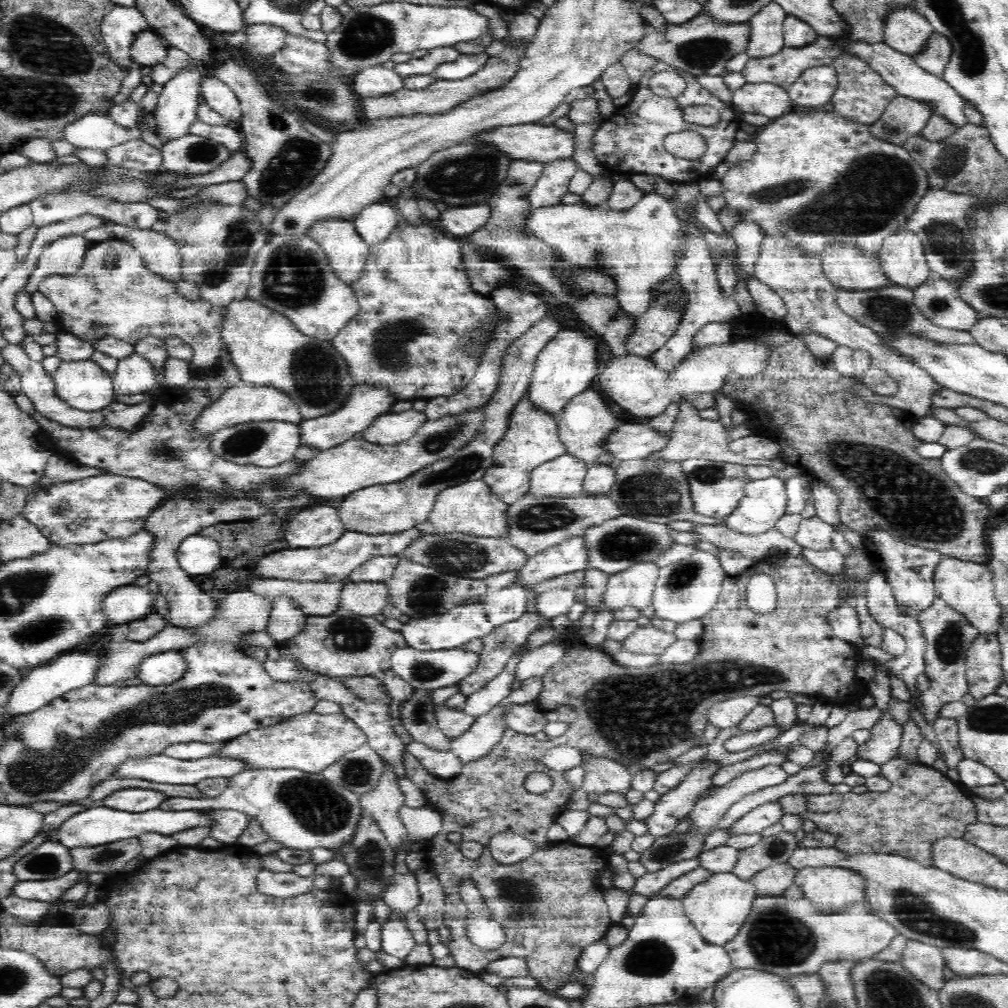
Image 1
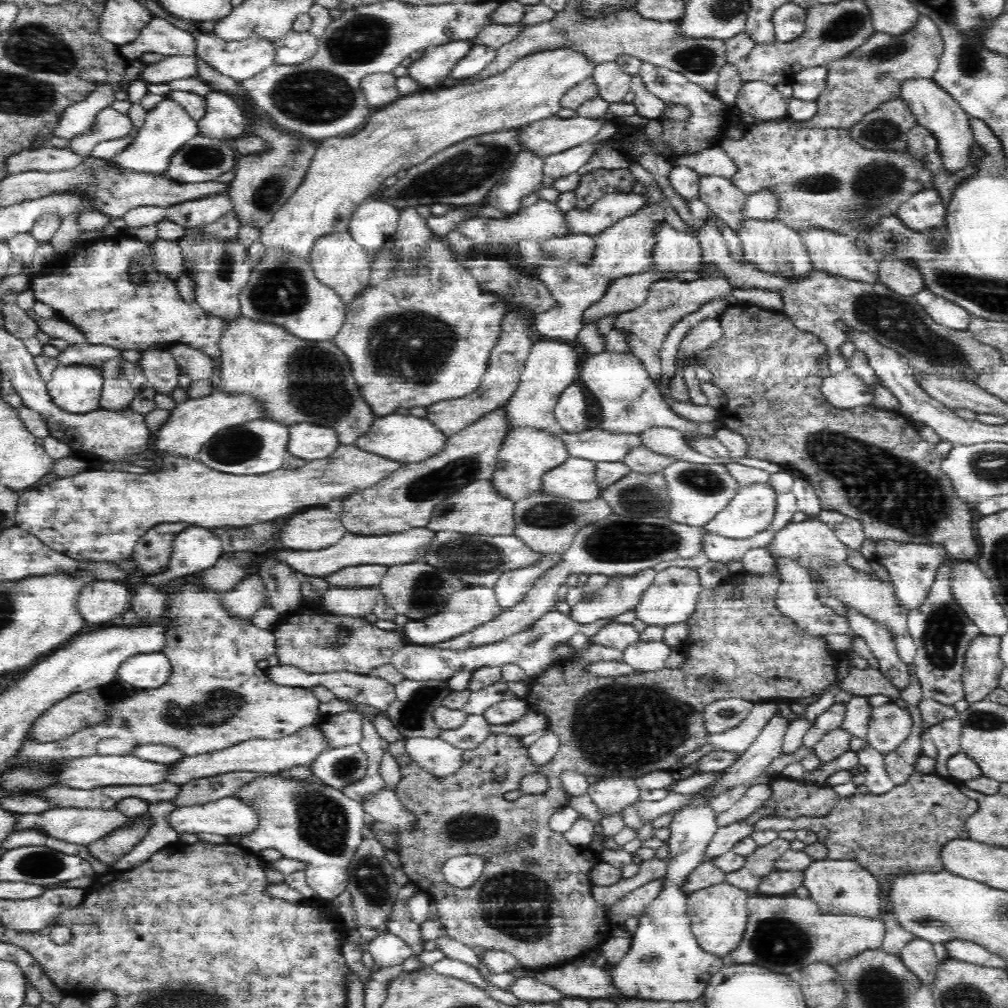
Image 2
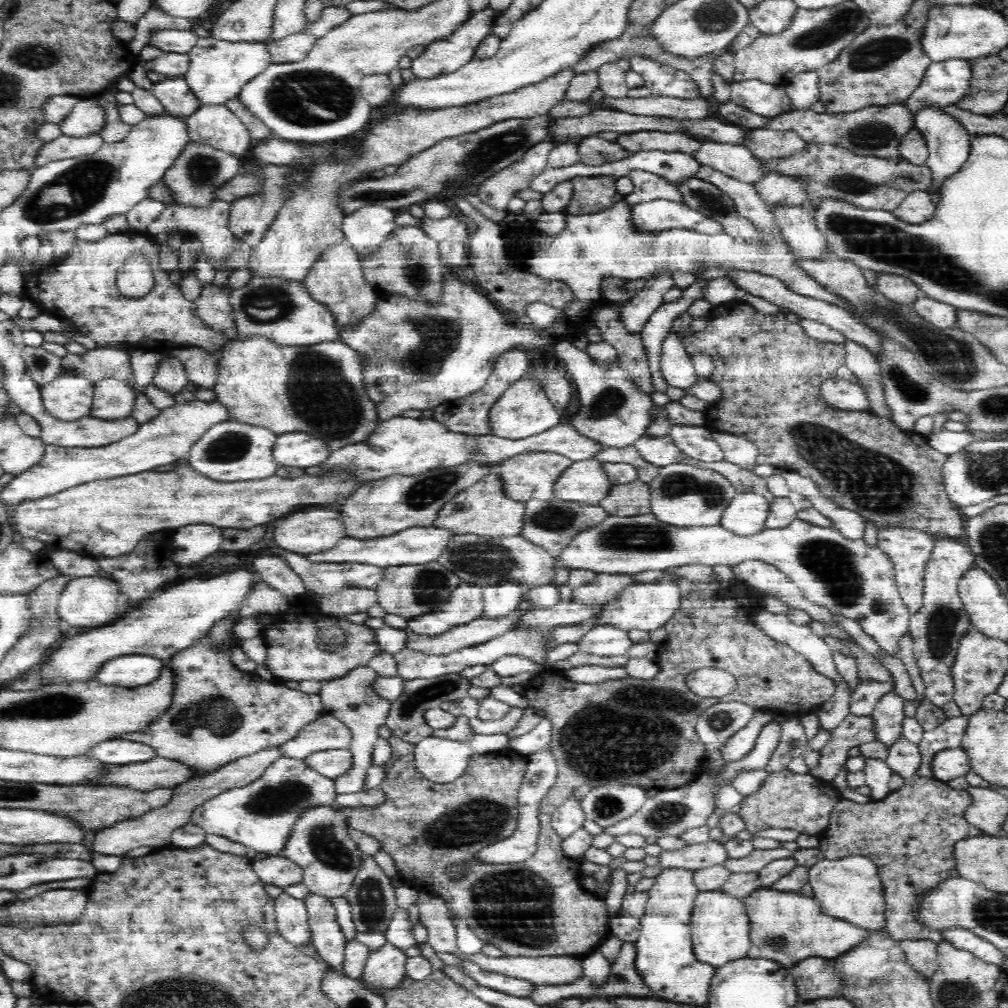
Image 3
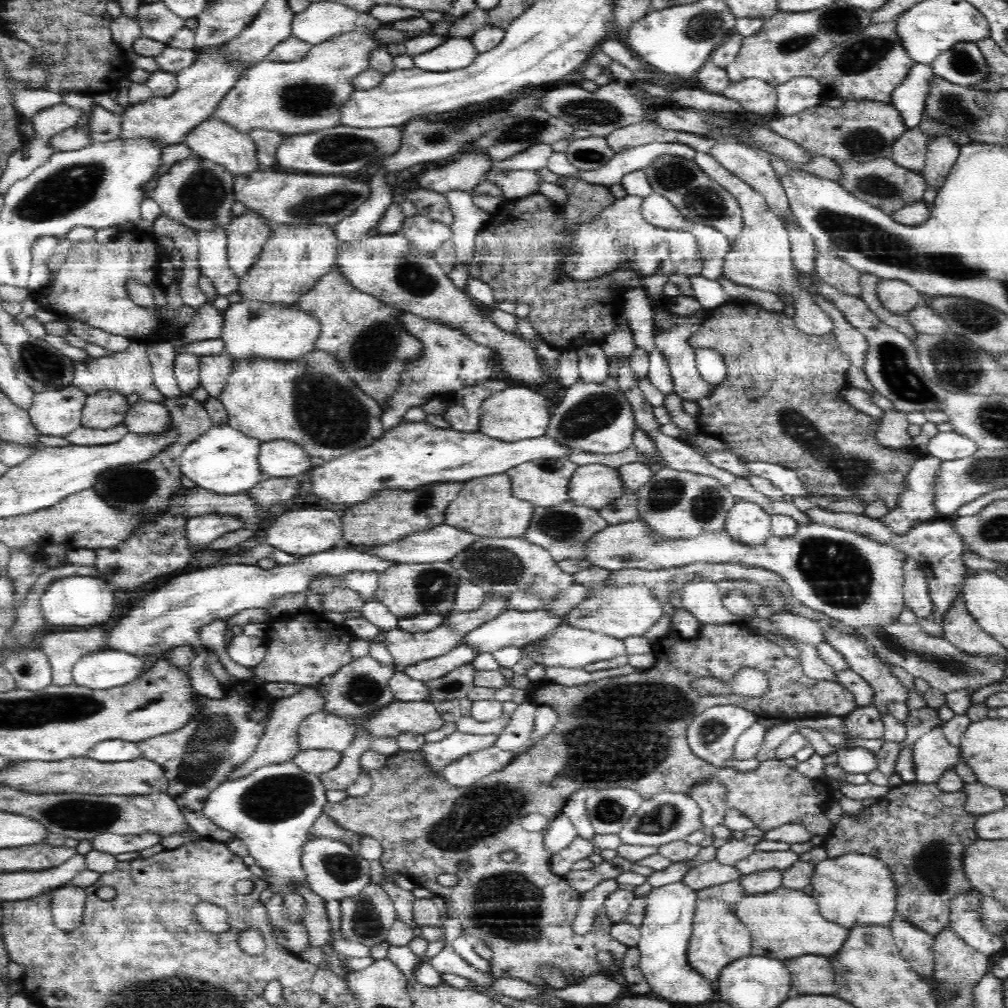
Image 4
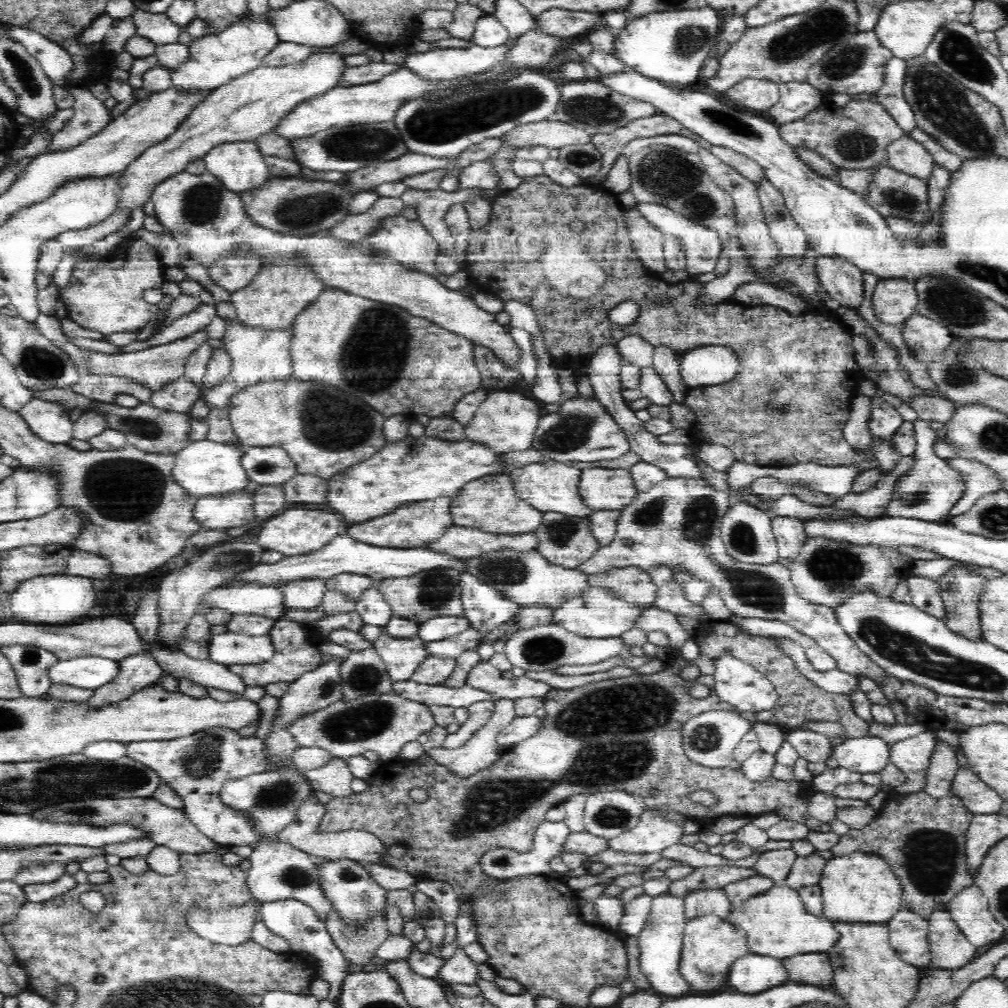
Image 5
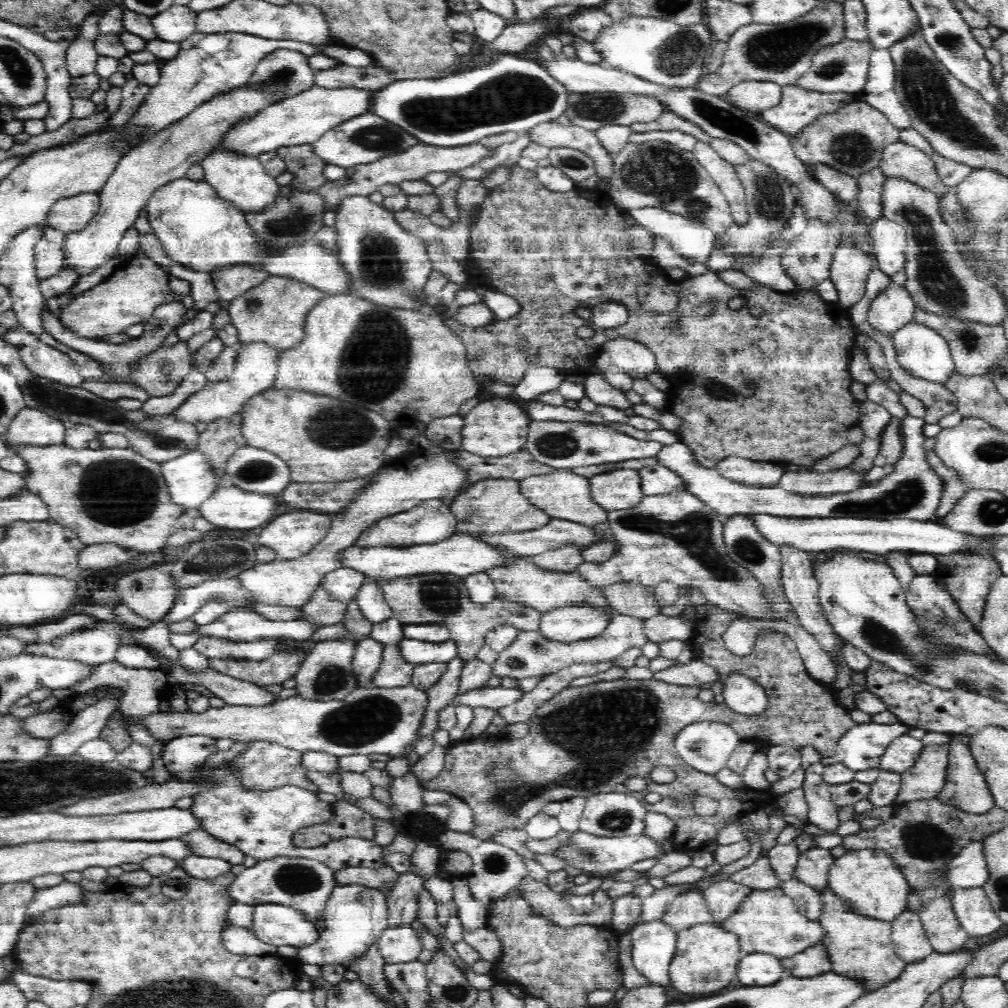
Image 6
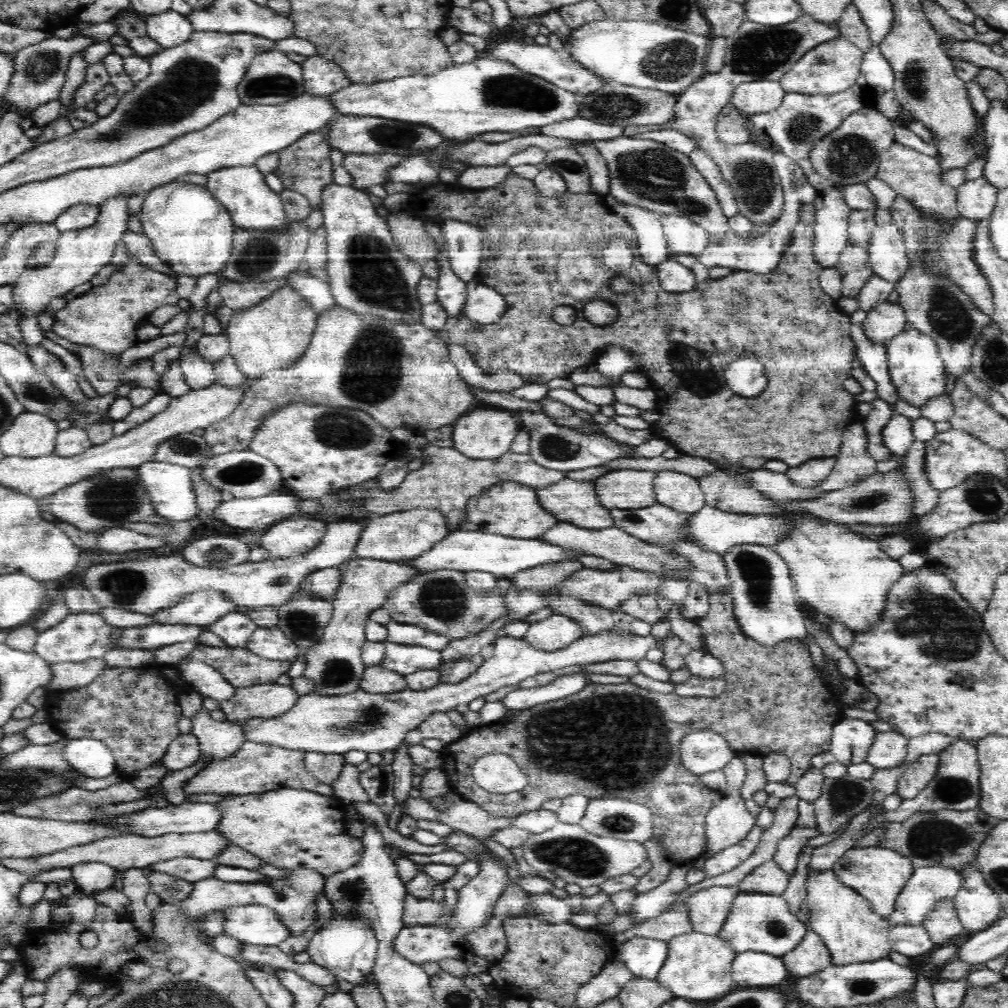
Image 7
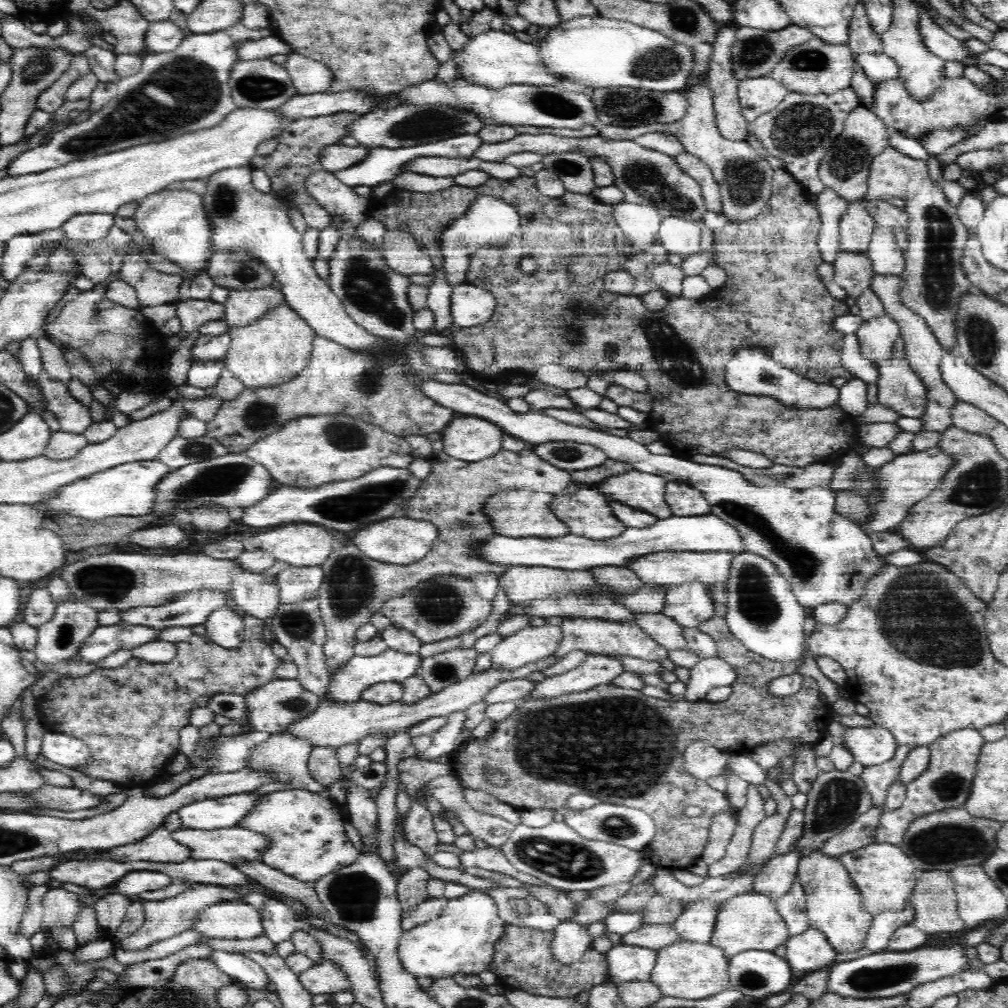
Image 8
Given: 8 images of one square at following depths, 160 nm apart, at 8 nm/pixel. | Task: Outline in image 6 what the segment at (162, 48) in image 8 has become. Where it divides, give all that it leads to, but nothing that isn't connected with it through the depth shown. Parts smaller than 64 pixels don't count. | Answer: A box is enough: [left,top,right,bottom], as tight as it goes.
[151,4,197,43]

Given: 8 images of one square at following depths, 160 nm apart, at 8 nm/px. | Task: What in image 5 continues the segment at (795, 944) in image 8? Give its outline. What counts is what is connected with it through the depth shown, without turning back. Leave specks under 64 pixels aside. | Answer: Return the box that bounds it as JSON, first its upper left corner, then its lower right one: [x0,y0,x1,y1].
[781,952,833,988]

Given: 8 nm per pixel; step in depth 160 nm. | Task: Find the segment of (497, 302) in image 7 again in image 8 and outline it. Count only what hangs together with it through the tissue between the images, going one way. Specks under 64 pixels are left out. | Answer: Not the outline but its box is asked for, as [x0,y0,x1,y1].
[452,283,496,327]

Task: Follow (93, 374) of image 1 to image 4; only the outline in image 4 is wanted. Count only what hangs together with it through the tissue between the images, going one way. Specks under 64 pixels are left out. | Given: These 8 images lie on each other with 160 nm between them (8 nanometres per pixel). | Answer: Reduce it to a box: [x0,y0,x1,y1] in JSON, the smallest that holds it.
[28,384,88,435]

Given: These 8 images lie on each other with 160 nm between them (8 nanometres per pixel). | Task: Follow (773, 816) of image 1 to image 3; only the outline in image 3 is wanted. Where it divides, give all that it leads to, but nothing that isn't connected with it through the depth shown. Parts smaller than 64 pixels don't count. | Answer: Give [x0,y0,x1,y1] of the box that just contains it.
[642,840,729,878]

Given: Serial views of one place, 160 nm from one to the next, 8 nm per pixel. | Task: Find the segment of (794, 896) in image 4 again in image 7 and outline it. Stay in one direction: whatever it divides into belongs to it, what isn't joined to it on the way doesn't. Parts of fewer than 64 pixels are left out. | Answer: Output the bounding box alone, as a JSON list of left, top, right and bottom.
[717,891,809,957]

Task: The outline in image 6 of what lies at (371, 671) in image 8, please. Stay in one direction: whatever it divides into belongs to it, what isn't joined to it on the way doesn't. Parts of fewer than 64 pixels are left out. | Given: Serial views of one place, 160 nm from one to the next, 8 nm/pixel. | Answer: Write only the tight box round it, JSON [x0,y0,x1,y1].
[397,638,456,666]

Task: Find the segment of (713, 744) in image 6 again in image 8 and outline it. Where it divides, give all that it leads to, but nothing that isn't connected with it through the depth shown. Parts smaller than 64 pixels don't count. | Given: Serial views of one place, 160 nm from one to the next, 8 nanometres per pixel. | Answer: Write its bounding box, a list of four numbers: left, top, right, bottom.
[683,740,728,782]

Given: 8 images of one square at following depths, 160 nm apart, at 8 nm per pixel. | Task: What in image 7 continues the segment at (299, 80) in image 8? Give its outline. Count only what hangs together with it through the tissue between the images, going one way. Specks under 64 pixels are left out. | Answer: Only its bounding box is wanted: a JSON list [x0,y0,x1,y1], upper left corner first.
[299,54,352,96]

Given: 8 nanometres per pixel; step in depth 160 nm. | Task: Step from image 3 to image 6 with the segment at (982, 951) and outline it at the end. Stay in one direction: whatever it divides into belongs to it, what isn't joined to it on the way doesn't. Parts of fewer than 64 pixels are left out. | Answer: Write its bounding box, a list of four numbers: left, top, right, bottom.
[950,886,1003,937]

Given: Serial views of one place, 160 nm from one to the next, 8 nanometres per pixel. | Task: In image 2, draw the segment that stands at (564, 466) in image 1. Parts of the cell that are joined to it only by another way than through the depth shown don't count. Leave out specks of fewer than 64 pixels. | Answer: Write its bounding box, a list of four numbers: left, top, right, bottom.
[538,456,600,500]

